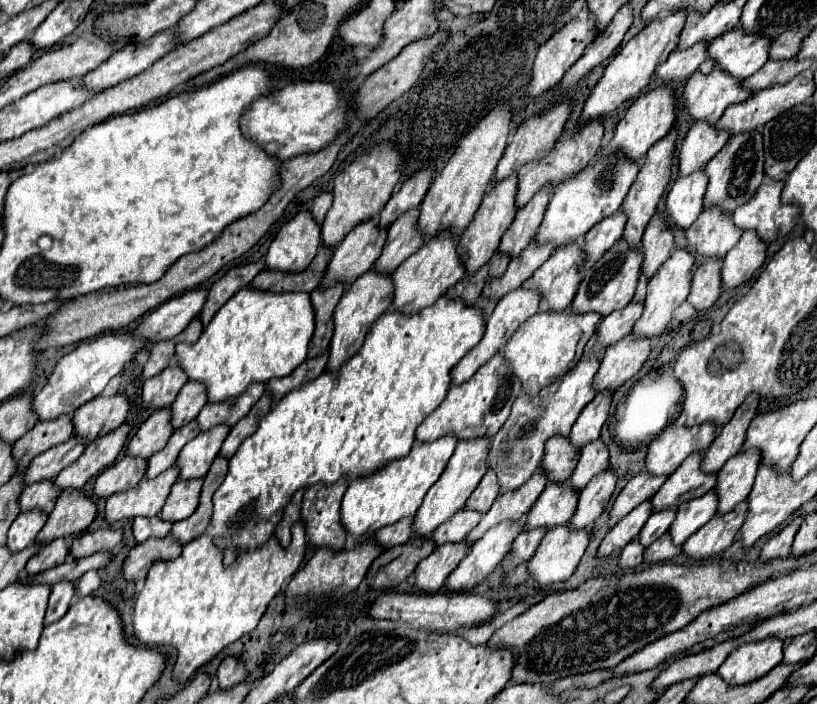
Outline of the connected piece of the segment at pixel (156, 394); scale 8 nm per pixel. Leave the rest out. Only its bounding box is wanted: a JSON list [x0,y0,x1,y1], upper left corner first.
[142,364,186,410]

